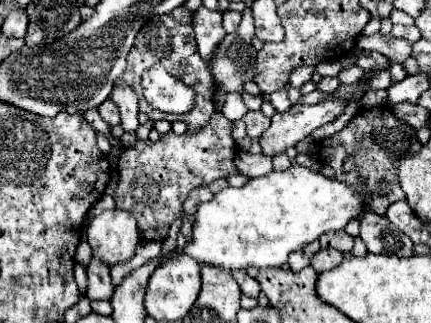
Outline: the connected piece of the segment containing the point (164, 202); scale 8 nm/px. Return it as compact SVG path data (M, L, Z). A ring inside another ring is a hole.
M214 112L208 126L202 128L198 134L164 134L158 142L138 142L134 148L126 148L118 160L118 174L120 182L114 192L116 206L122 210L128 210L138 220L138 230L144 240L164 240L168 236L168 230L176 218L180 218L182 204L188 196L188 192L196 186L208 186L210 182L218 178L226 178L230 174L236 174L236 168L232 164L236 154L236 144L230 138L232 122L224 118L220 112Z

